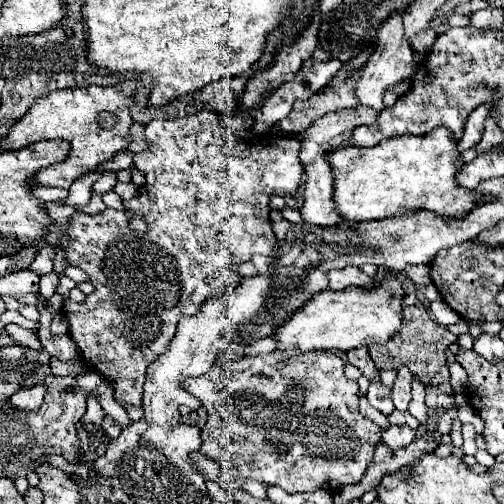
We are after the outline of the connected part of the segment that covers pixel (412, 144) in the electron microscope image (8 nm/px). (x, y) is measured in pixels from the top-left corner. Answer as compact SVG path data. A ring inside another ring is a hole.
M436 128L428 136L402 136L382 140L372 148L340 148L326 156L334 176L336 212L346 224L404 216L416 210L430 210L444 218L462 218L478 200L488 200L474 190L460 188L454 180L462 168L456 140L448 140L446 128Z

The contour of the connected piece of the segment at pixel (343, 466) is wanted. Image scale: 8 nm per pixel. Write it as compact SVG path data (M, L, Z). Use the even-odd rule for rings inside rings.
M272 352L214 364L204 376L184 380L184 388L196 396L208 412L208 422L202 428L204 440L198 452L220 466L220 486L228 494L242 490L244 480L280 486L290 494L320 488L336 492L346 484L362 480L374 448L380 442L380 426L358 412L358 386L344 376L344 360L334 352L312 352L312 356L300 356L300 360L280 360L280 356Z

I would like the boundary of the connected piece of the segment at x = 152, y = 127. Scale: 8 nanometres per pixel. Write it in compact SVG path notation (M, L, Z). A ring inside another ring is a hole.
M200 112L200 114L192 114L186 118L178 118L172 122L162 122L162 120L152 120L146 124L146 132L144 132L146 142L150 144L144 152L134 154L134 166L138 170L144 172L146 176L146 184L138 190L138 196L132 200L124 200L124 212L118 210L102 210L94 216L82 214L82 212L74 212L68 220L68 226L64 228L64 238L58 242L58 246L66 252L66 258L72 266L84 270L90 276L90 282L94 284L94 292L88 294L84 298L84 302L74 302L74 300L66 300L66 318L70 324L70 336L76 342L76 346L80 348L80 354L86 362L88 368L96 370L98 374L102 374L106 380L112 382L114 386L114 396L116 400L126 406L140 406L140 396L142 396L142 384L144 384L144 374L150 362L154 362L170 344L172 336L176 334L176 324L180 316L192 316L198 312L200 304L208 298L208 296L216 296L220 292L224 292L222 288L230 288L236 286L240 282L240 274L238 274L238 266L242 262L248 262L252 254L268 254L274 248L274 232L272 232L272 222L268 218L268 198L274 196L276 192L288 192L288 194L296 194L302 176L304 176L304 168L300 166L298 160L298 152L300 152L300 140L292 136L274 136L274 134L262 134L262 136L254 136L254 138L246 138L240 140L234 134L225 134L225 130L219 124L219 114L216 112ZM134 214L140 214L146 224L148 230L144 234L130 230L130 220Z

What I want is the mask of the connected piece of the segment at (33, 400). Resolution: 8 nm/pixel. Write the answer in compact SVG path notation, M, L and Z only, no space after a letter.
M36 384L36 386L30 386L30 388L22 388L16 394L12 394L12 404L16 408L20 408L20 410L34 412L36 408L40 408L44 394L46 394L46 386L44 384Z

